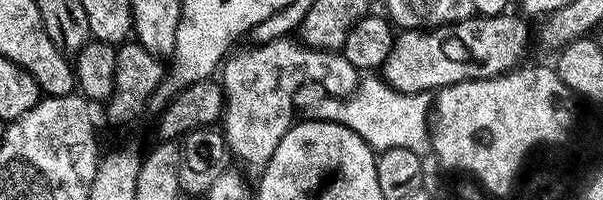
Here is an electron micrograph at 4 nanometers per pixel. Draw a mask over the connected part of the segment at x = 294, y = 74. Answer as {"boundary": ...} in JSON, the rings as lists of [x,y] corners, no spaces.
{"boundary":[[[292,37],[247,46],[233,50],[222,64],[222,75],[224,71],[222,134],[228,142],[231,158],[237,164],[245,163],[240,165],[249,172],[252,170],[253,173],[259,173],[264,170],[276,148],[272,123],[283,128],[289,122],[288,111],[290,112],[292,107],[292,98],[298,81],[321,83],[323,87],[328,88],[329,95],[347,99],[356,92],[362,75],[354,65],[350,65],[350,61],[346,61],[343,53],[305,47]]]}

